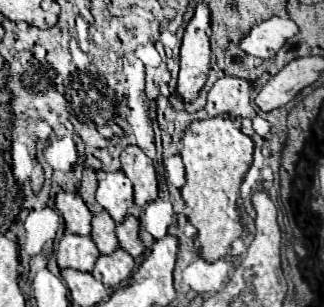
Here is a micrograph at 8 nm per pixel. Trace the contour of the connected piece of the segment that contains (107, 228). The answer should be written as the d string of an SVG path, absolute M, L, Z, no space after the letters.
M106 211L92 217L92 241L104 255L110 255L118 249L118 239L114 229L116 229L116 223Z

